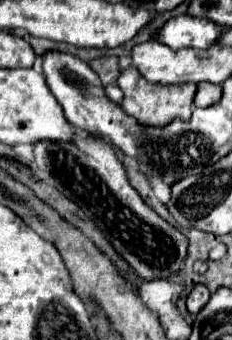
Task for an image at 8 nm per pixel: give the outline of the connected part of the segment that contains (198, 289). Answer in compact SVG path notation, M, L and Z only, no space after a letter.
M196 283L196 285L192 287L188 299L186 299L186 307L188 307L188 311L190 311L192 315L196 315L196 313L208 303L208 299L210 299L210 291L206 289L206 285Z

